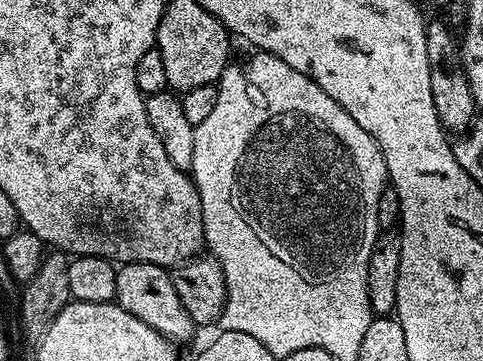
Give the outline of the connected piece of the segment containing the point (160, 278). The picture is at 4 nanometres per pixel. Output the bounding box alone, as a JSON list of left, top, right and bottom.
[116,262,194,344]

